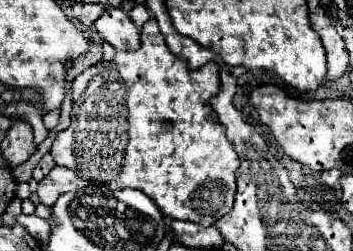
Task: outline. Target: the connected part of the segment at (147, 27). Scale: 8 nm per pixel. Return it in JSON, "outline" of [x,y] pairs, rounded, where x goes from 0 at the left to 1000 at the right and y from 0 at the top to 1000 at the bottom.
{"outline":[[[433,68],[399,116],[399,187],[365,211],[326,211],[309,259],[320,259],[320,291],[354,323],[354,641],[343,641],[343,673],[320,689],[309,737],[320,737],[320,753],[365,745],[405,761],[445,809],[462,857],[484,873],[603,896],[615,865],[632,865],[660,825],[671,761],[666,681],[677,665],[677,625],[592,418],[626,355],[620,259],[592,243],[564,275],[535,275],[530,243],[479,203]]]}

